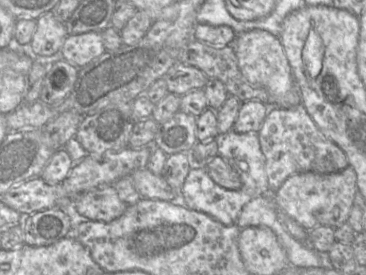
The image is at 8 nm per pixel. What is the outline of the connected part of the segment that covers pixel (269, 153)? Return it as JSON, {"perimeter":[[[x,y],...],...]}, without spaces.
{"perimeter":[[[302,105],[295,108],[270,107],[258,136],[266,158],[266,175],[271,193],[276,192],[291,175],[302,172],[331,174],[349,165],[345,152],[318,129]]]}

